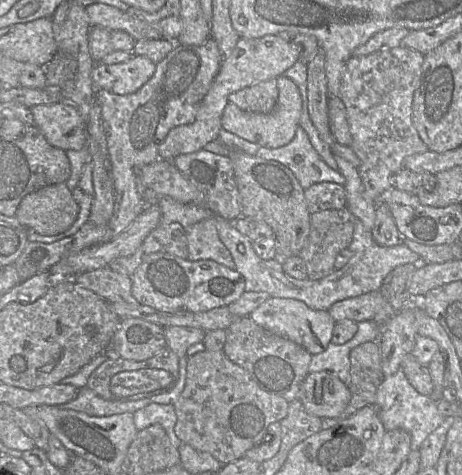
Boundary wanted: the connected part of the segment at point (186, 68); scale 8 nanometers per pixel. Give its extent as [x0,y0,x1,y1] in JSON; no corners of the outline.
[95,38,222,243]

